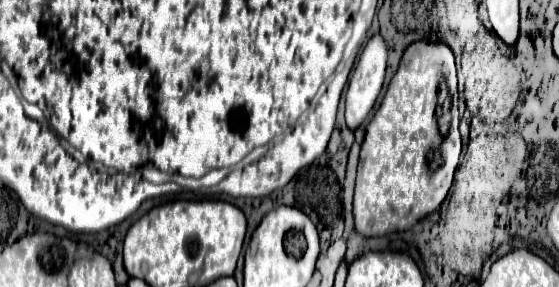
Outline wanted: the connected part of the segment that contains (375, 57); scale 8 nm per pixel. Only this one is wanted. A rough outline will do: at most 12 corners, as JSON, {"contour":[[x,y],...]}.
{"contour":[[372,36],[346,92],[346,124],[356,130],[376,104],[386,44]]}

